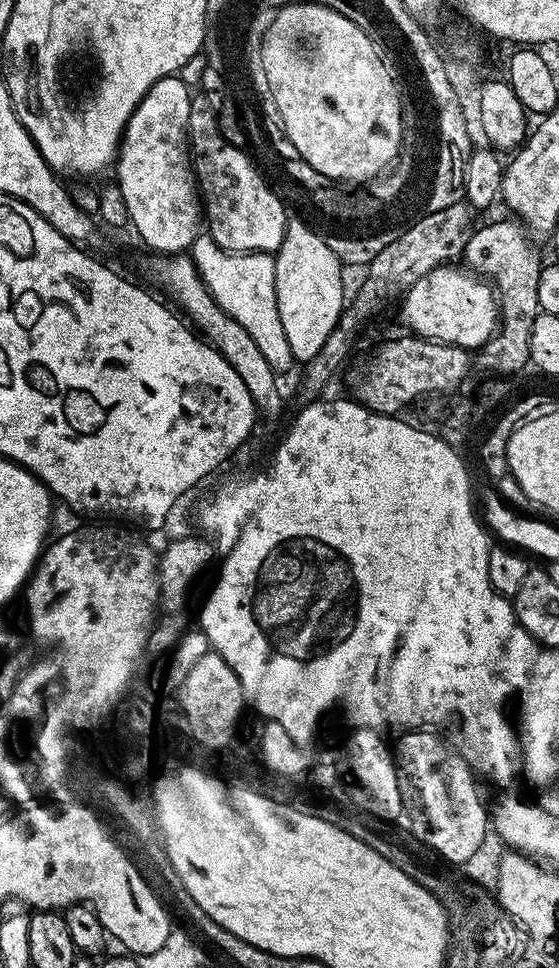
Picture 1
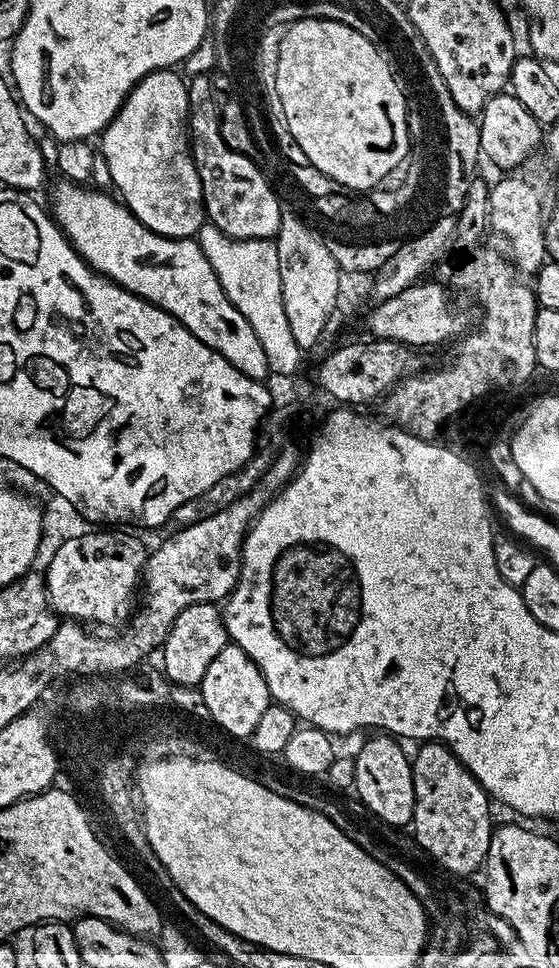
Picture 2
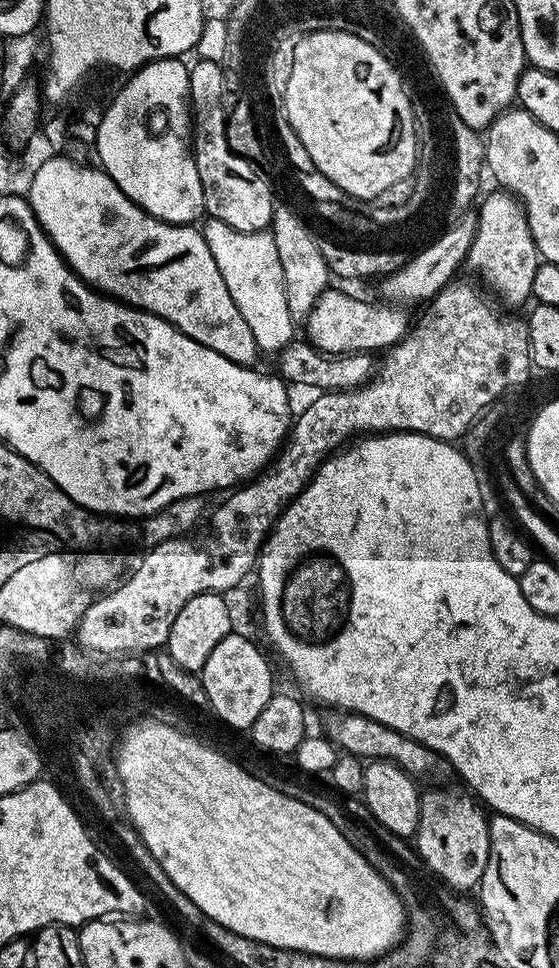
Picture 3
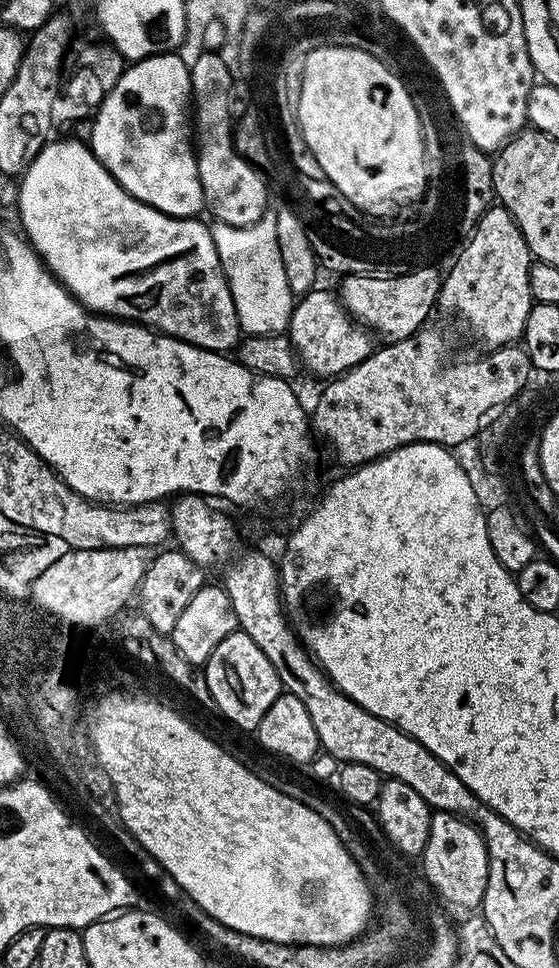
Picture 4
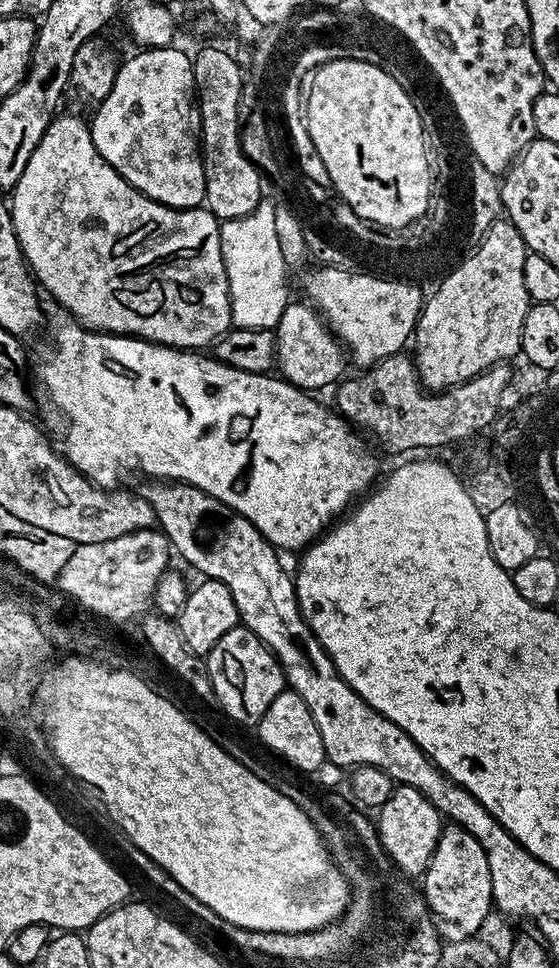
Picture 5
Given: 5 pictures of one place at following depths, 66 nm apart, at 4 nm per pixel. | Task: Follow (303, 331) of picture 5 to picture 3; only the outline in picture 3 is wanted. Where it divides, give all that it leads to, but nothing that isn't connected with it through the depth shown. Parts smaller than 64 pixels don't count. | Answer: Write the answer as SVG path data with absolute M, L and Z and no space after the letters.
M329 286L308 312L306 339L325 356L344 356L347 352L376 354L376 351L379 353L389 349L408 335L408 316L400 308L403 307L393 306L388 302L354 301L336 286Z

